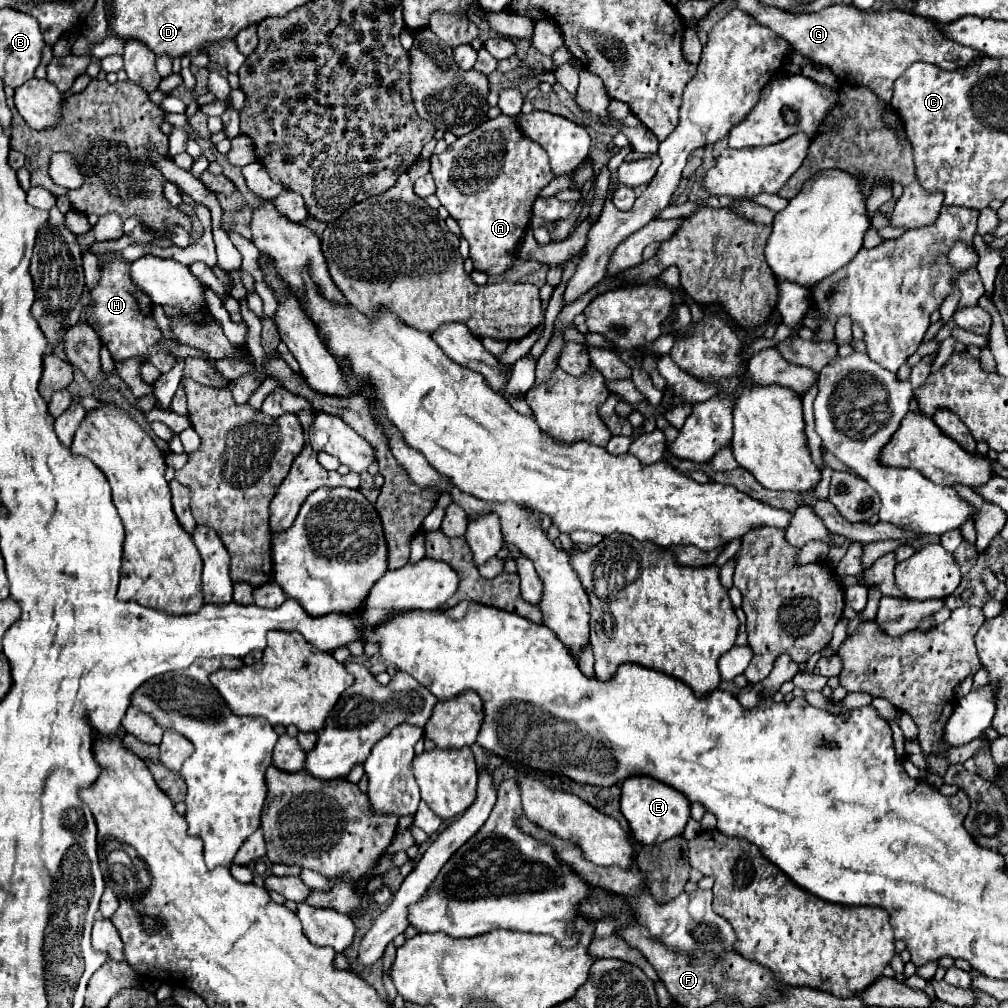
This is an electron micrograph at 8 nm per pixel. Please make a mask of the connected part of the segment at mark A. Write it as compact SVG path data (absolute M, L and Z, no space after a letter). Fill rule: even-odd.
M500 114L494 120L488 120L474 128L470 134L458 138L440 156L432 156L430 162L430 172L436 180L436 196L450 212L450 216L458 222L462 236L468 240L474 270L486 272L488 276L504 274L512 266L520 240L530 224L534 200L538 198L540 190L554 178L554 174L550 172L548 154L544 152L544 148L540 148L540 144L522 136L514 118Z

